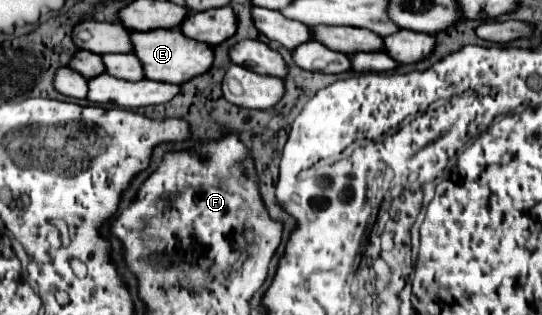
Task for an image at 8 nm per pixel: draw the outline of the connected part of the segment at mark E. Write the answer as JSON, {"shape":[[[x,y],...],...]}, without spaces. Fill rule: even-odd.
{"shape":[[[160,28],[160,30],[150,30],[150,32],[132,32],[132,44],[134,44],[134,54],[142,60],[146,78],[158,80],[158,82],[170,82],[170,84],[180,86],[186,80],[192,80],[194,76],[200,76],[202,72],[208,72],[212,62],[214,62],[212,46],[184,36],[180,28],[174,28],[174,30]]]}

